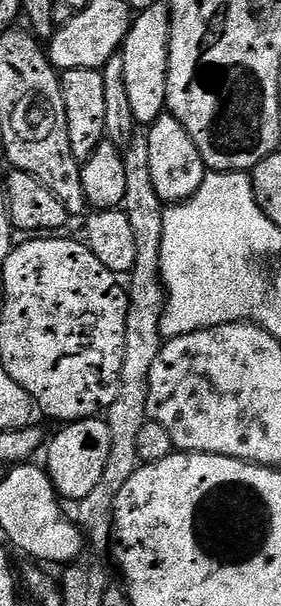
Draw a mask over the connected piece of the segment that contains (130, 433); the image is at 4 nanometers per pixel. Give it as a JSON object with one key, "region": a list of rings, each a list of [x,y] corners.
{"region":[[[145,135],[131,136],[130,144],[125,146],[124,156],[124,199],[121,208],[128,215],[128,223],[134,236],[136,263],[128,274],[128,319],[124,331],[124,351],[122,370],[118,376],[116,399],[111,403],[104,419],[110,424],[110,450],[108,463],[104,463],[104,475],[100,483],[82,501],[77,502],[77,524],[85,540],[96,548],[102,549],[109,544],[114,518],[114,504],[120,487],[133,475],[140,462],[136,455],[136,435],[148,420],[146,400],[148,399],[148,375],[156,355],[160,353],[164,338],[160,331],[162,313],[166,310],[166,290],[162,288],[162,274],[158,270],[160,259],[160,239],[164,235],[164,202],[156,195],[156,183],[152,183],[152,171],[148,171],[148,139]]]}

